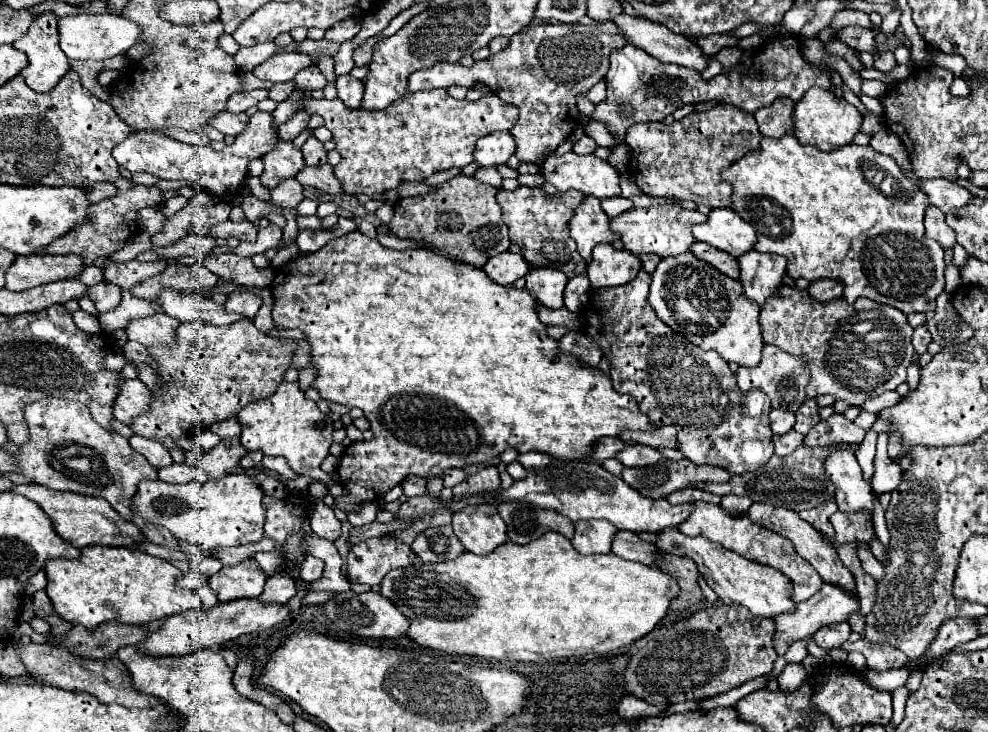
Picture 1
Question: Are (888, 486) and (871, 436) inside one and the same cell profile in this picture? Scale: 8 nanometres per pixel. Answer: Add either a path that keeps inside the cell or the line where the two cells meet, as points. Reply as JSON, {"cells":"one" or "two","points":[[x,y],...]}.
{"cells":"two","points":[[870,483],[870,480],[872,479],[872,476],[875,472],[874,458],[876,456],[877,450],[878,434]]}

